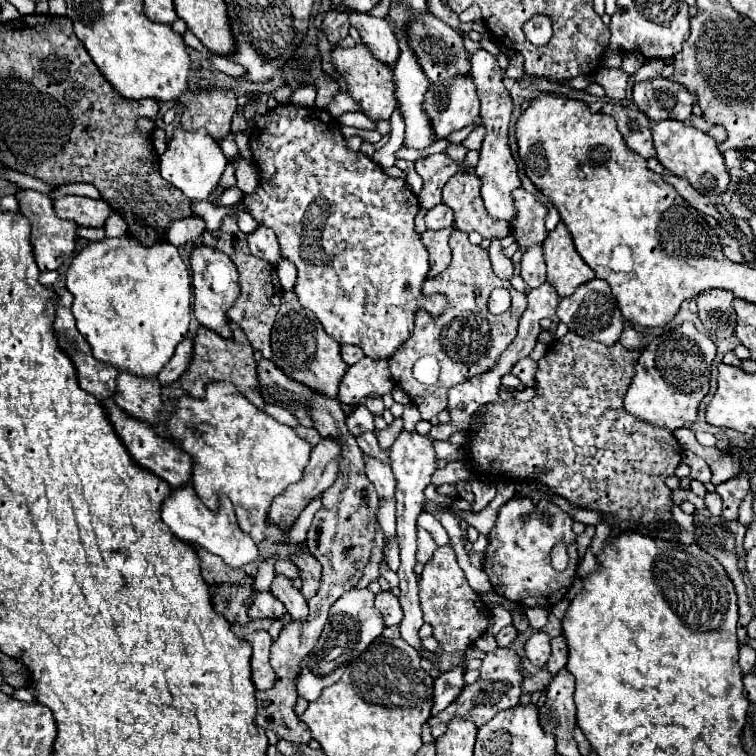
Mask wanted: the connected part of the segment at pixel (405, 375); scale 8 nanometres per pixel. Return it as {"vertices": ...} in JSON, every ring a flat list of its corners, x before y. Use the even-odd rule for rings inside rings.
{"vertices":[[453,230,451,238,449,238,449,246,451,246,451,254,453,254,449,268,435,278,427,278,423,284,425,296,429,296,429,294,447,296,447,308,443,310,443,316,431,316,429,312,417,312,413,336,389,360,389,370,391,370,395,384,399,384,411,396,411,402,419,408,423,420,431,420,433,416,437,416,439,412,445,410,447,392,451,386,461,384,461,382,469,380,471,376,487,372,489,368,495,366,499,354,517,336,517,322,521,318,521,312,527,306,527,296,513,290,509,280,499,280,493,274,491,262,489,262,489,252,483,250,481,246,473,246,467,238,467,232],[493,288,509,288,509,292,511,292,511,306,507,312,503,312,499,316,493,316,487,310,487,300,489,300,489,294],[425,354,437,356,437,360,441,364,441,376,433,386,419,384,411,374,413,364]]}

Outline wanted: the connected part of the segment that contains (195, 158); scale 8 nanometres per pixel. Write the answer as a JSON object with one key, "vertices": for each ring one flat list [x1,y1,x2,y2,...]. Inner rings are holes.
{"vertices":[[177,126,173,130,173,136,167,142,165,154,159,158,159,174,163,180,179,188,187,198,195,200,209,200,213,190,217,188,221,174,227,166,227,158,223,156,219,144,207,136,203,130,185,130,183,126]]}

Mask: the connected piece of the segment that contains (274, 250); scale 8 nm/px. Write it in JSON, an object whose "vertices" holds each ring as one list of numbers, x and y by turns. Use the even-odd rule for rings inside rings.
{"vertices":[[259,224,259,228,247,240,249,240,249,250,253,256,267,260,271,266,279,264,281,252,279,252,279,244,271,228,265,228]]}

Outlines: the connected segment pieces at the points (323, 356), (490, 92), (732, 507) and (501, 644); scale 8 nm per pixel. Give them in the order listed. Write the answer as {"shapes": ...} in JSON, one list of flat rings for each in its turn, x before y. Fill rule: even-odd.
{"shapes":[[[293,292,283,294,281,308,277,312,275,326,271,332,271,348,273,348,275,364,281,372,285,372,293,380,297,380,309,388,315,388,317,392,337,398,339,380,345,376,349,366,341,360,339,342,331,340,331,336,327,336,323,332,323,326,319,324,319,320,311,312,301,308,301,304]],[[479,50,471,56,471,76,475,86,479,86,477,94,481,98,481,124,485,126,485,140,479,150,479,164,475,168,475,174,481,178,481,198,485,202,487,212,493,218,499,220,513,220,515,218,515,206,511,200,511,192,521,186,519,174,517,174,517,164,511,156,509,150,509,138,507,138,507,128,509,128,509,118,513,110,513,100,509,92,503,86,503,72,497,64,497,58,485,50]],[[747,472,719,484,715,492,723,498,723,518,725,520,737,520,737,510,743,500,743,496,749,492,749,480]],[[505,626,499,630,499,634,495,636,495,642,497,642,497,648,509,648,513,644,513,640,517,638,517,630,515,626]]]}

